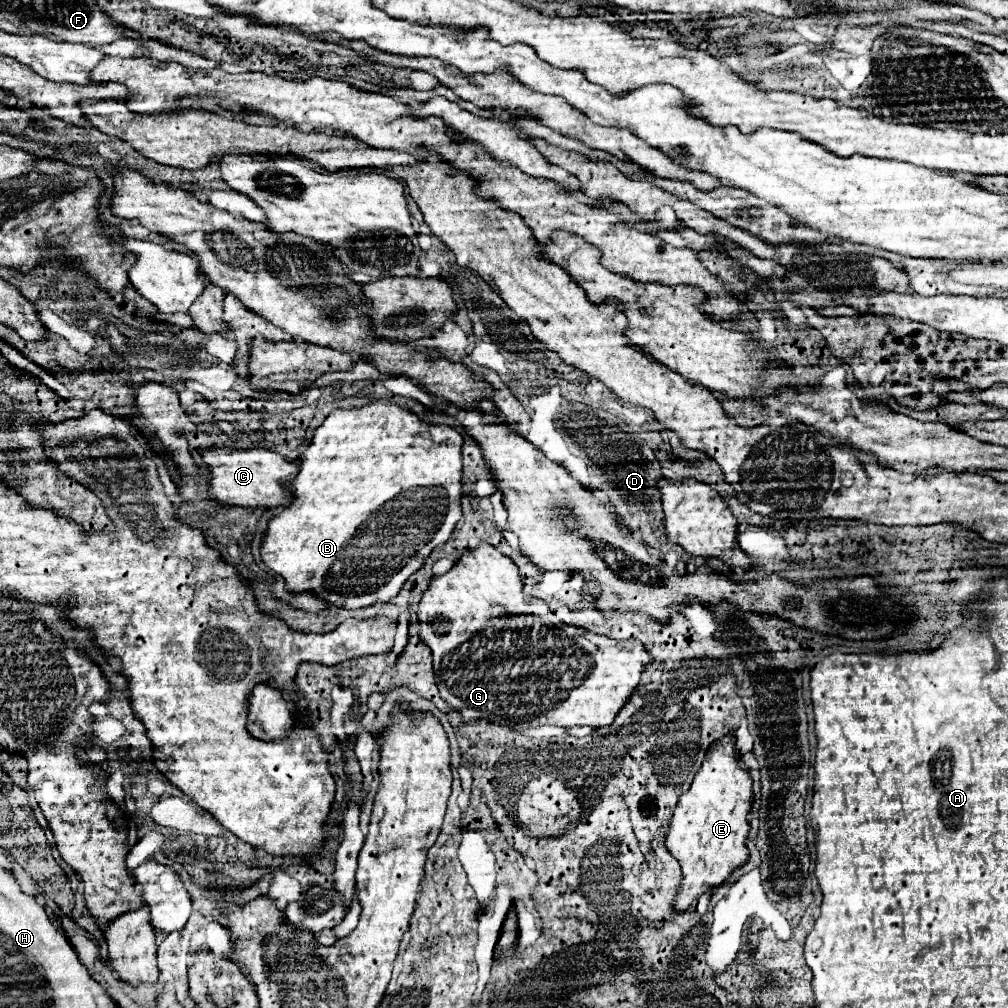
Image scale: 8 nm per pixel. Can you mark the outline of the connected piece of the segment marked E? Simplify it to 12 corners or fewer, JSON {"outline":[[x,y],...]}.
{"outline":[[736,736],[710,744],[666,848],[676,908],[748,860],[752,778]]}

